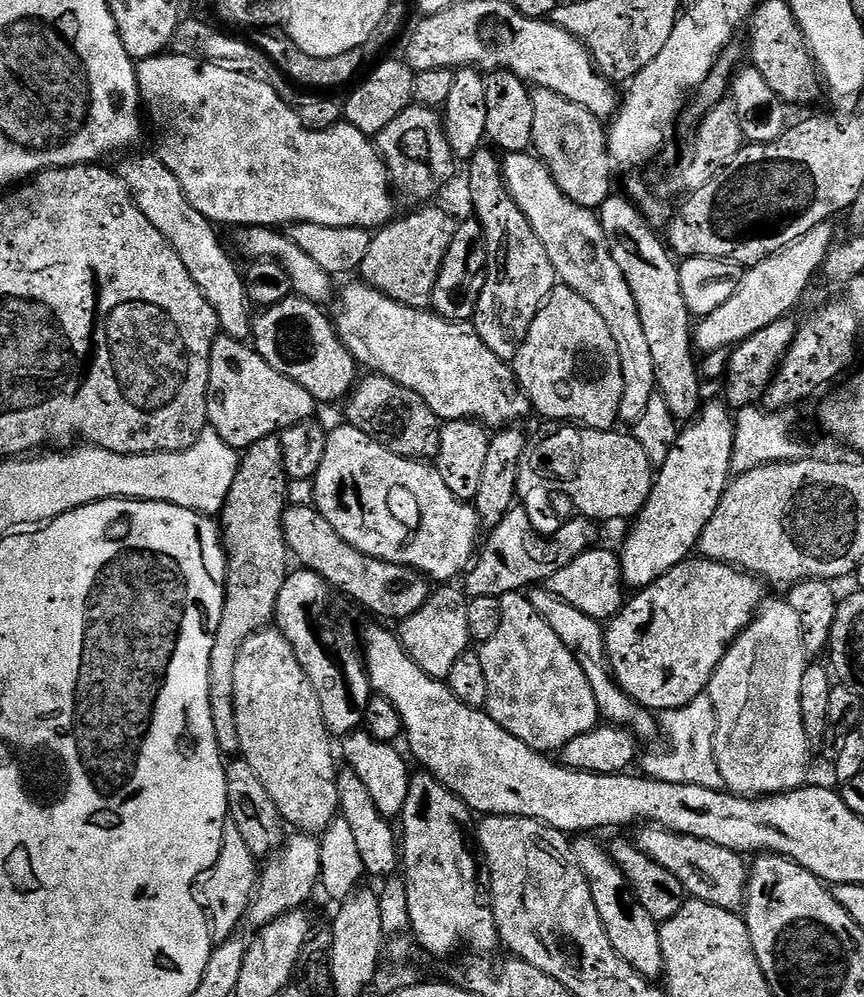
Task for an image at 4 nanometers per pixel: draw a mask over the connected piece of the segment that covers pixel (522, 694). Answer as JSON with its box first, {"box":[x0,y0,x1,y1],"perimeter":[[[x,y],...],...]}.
{"box":[478,592,601,754],"perimeter":[[[511,592],[499,597],[502,608],[502,622],[495,631],[494,638],[481,643],[478,651],[482,658],[482,671],[486,674],[486,702],[484,708],[488,716],[502,726],[514,738],[526,742],[536,752],[545,754],[559,753],[578,734],[586,734],[591,728],[601,723],[598,702],[594,702],[594,690],[590,690],[590,682],[586,682],[586,674],[582,674],[582,666],[578,666],[578,658],[566,650],[566,645],[558,634],[534,610],[524,592]]]}

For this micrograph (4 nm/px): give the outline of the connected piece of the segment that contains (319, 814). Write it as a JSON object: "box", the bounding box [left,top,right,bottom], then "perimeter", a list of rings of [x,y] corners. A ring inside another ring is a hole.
{"box":[234,626,340,834],"perimeter":[[[269,626],[262,632],[255,632],[246,642],[246,646],[242,646],[242,650],[238,654],[238,662],[234,664],[234,714],[238,718],[239,755],[246,762],[250,762],[250,767],[254,769],[254,774],[258,774],[262,786],[266,786],[270,798],[274,798],[274,806],[278,806],[285,825],[292,827],[293,824],[296,827],[293,829],[300,834],[322,834],[325,832],[330,826],[330,822],[336,819],[340,810],[338,782],[336,781],[338,763],[336,764],[336,756],[332,753],[334,740],[322,718],[322,706],[318,702],[318,694],[314,694],[314,686],[310,686],[310,678],[306,678],[306,670],[302,670],[288,639],[275,627]]]}

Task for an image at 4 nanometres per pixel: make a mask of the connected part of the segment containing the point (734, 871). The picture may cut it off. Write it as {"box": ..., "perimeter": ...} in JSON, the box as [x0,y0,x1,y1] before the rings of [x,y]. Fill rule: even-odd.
{"box":[634,824,750,912],"perimeter":[[[657,824],[641,827],[640,830],[634,836],[635,844],[660,866],[666,866],[666,870],[670,870],[670,874],[674,874],[674,878],[682,882],[685,893],[691,899],[710,902],[731,912],[743,909],[748,894],[750,868],[741,853],[732,852],[726,846],[718,846],[709,840],[683,836],[669,828],[660,828]]]}

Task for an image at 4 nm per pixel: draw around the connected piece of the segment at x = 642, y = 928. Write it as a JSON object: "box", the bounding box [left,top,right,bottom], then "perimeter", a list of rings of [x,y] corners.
{"box":[572,834,664,981],"perimeter":[[[592,834],[577,835],[572,840],[572,849],[582,866],[582,874],[586,874],[590,898],[594,898],[594,906],[598,906],[602,926],[606,926],[606,934],[610,938],[610,946],[614,946],[614,950],[618,950],[618,954],[622,954],[622,958],[626,958],[626,962],[638,970],[638,974],[650,981],[659,981],[664,974],[660,924],[630,895],[628,879],[614,862],[611,851],[605,845],[603,848],[596,838]]]}

